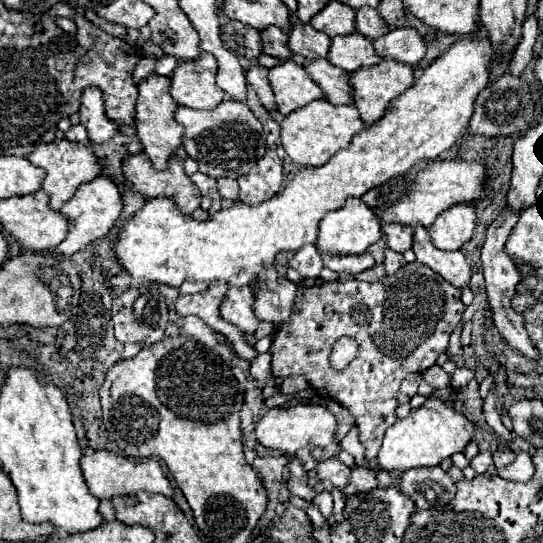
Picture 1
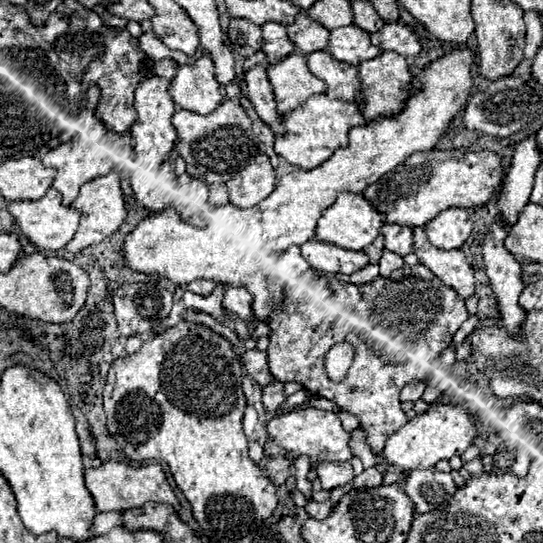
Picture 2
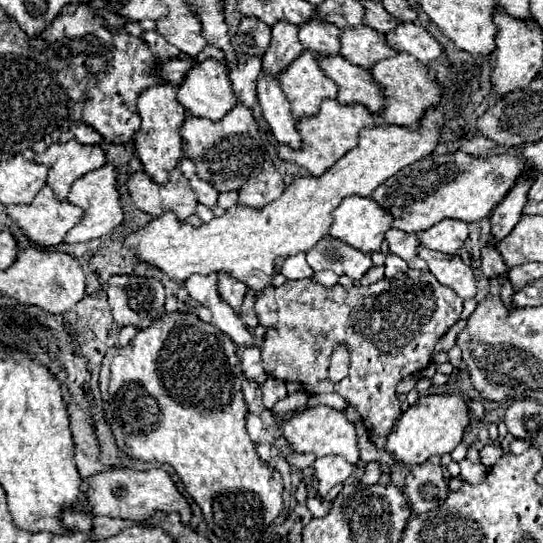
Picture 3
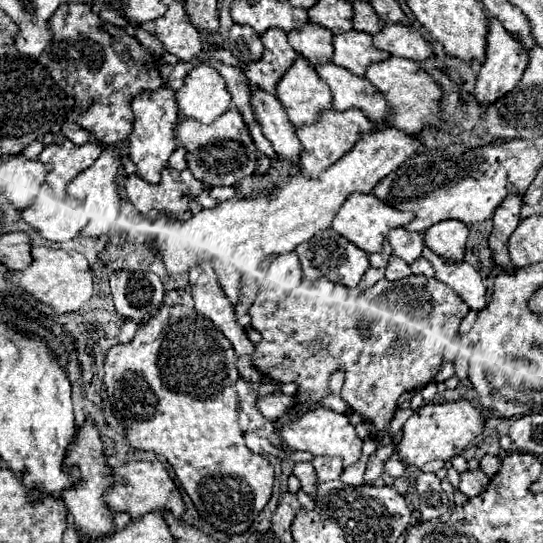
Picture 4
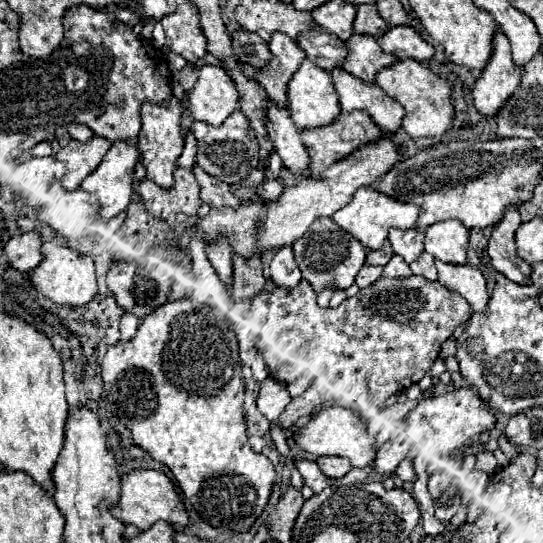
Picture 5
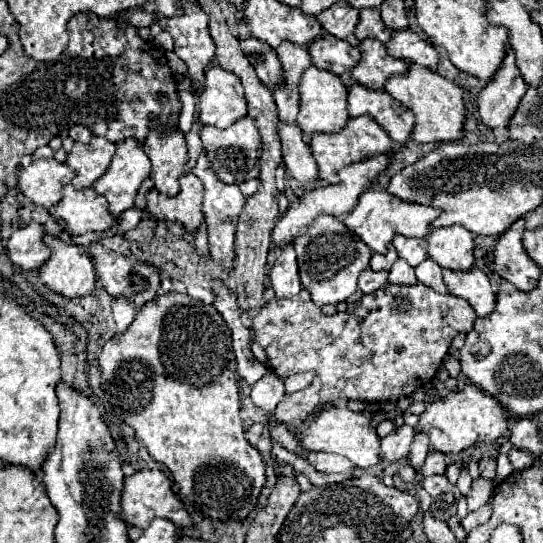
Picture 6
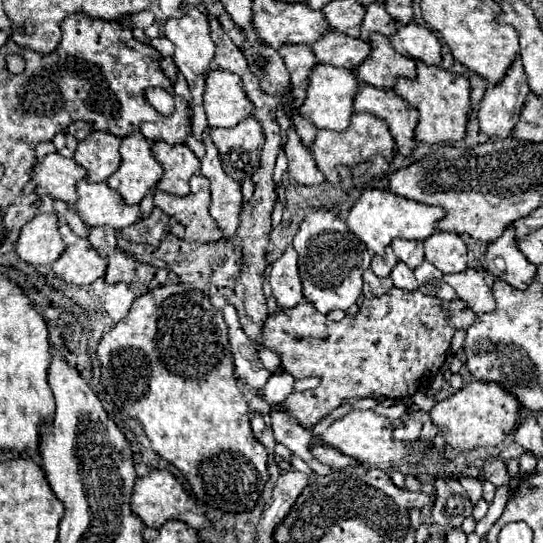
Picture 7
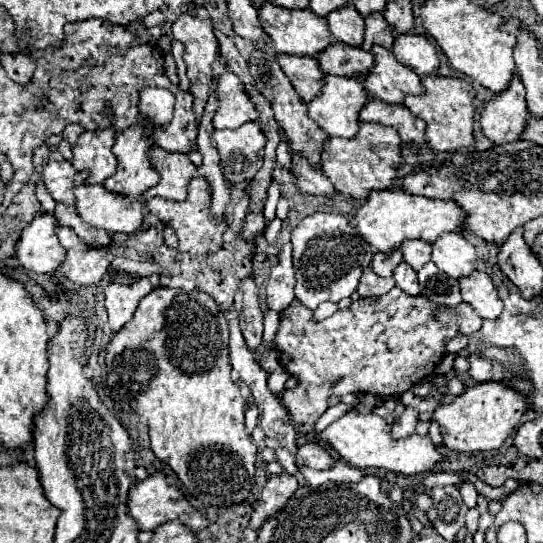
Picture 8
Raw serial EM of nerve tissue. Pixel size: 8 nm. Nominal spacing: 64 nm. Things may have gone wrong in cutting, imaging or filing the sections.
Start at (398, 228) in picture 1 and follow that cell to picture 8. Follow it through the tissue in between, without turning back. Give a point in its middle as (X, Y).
(417, 253)

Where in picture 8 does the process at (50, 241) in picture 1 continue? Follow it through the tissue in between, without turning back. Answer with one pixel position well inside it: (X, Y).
(98, 208)

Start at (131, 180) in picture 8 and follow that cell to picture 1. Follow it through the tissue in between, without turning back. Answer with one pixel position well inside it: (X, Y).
(95, 208)

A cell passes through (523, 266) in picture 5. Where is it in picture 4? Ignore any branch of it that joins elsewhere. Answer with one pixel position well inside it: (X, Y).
(507, 218)

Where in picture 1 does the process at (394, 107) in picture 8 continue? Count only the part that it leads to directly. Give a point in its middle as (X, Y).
(334, 81)

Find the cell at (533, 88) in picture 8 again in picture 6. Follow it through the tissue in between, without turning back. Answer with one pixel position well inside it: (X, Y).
(502, 8)

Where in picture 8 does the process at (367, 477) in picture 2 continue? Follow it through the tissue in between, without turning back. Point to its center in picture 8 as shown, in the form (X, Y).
(405, 426)

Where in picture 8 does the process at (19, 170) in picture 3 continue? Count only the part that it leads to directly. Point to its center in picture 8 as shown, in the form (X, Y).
(60, 178)

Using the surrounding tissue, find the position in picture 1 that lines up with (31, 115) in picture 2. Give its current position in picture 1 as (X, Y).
(19, 116)

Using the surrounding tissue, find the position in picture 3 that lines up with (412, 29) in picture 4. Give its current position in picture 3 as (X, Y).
(428, 31)

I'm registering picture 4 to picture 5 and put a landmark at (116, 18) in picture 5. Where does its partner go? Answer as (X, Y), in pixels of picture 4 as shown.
(111, 19)

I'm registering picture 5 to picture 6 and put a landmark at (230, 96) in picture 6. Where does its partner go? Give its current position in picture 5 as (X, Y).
(226, 93)

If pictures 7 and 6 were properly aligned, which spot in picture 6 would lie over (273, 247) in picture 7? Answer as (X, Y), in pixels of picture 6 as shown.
(271, 248)

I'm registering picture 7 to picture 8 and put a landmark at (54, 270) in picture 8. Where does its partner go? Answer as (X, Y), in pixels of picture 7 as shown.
(57, 264)

